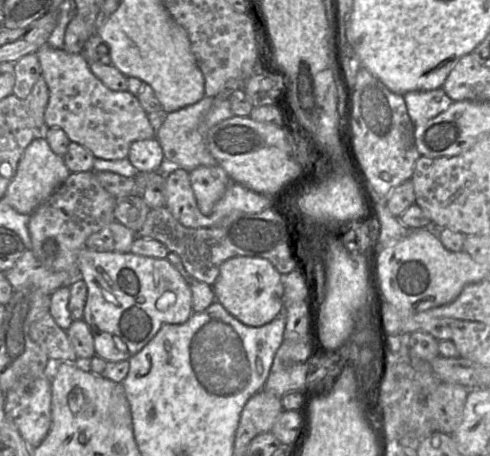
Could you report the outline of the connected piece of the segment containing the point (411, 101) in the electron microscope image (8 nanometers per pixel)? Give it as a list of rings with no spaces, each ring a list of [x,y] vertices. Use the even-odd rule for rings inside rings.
[[[442,87],[430,91],[410,91],[403,97],[414,125],[424,124],[446,111],[454,102]]]

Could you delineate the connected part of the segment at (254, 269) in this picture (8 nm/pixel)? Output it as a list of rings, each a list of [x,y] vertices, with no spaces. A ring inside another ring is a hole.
[[[237,256],[225,261],[220,267],[213,289],[216,301],[247,326],[266,325],[283,312],[282,274],[264,258]]]

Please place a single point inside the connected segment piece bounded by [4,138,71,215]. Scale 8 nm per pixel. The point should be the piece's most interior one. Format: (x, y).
(40, 171)

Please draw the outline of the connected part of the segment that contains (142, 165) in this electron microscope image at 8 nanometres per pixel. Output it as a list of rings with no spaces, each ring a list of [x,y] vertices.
[[[155,137],[133,142],[127,158],[138,172],[158,172],[165,163],[162,148]]]

